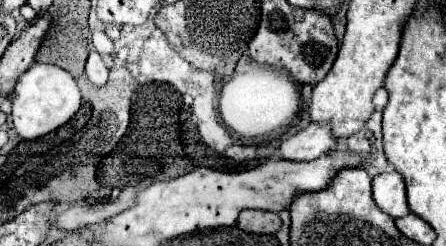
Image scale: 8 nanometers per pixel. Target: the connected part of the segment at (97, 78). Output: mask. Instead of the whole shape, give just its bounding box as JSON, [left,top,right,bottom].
[84,51,108,85]

